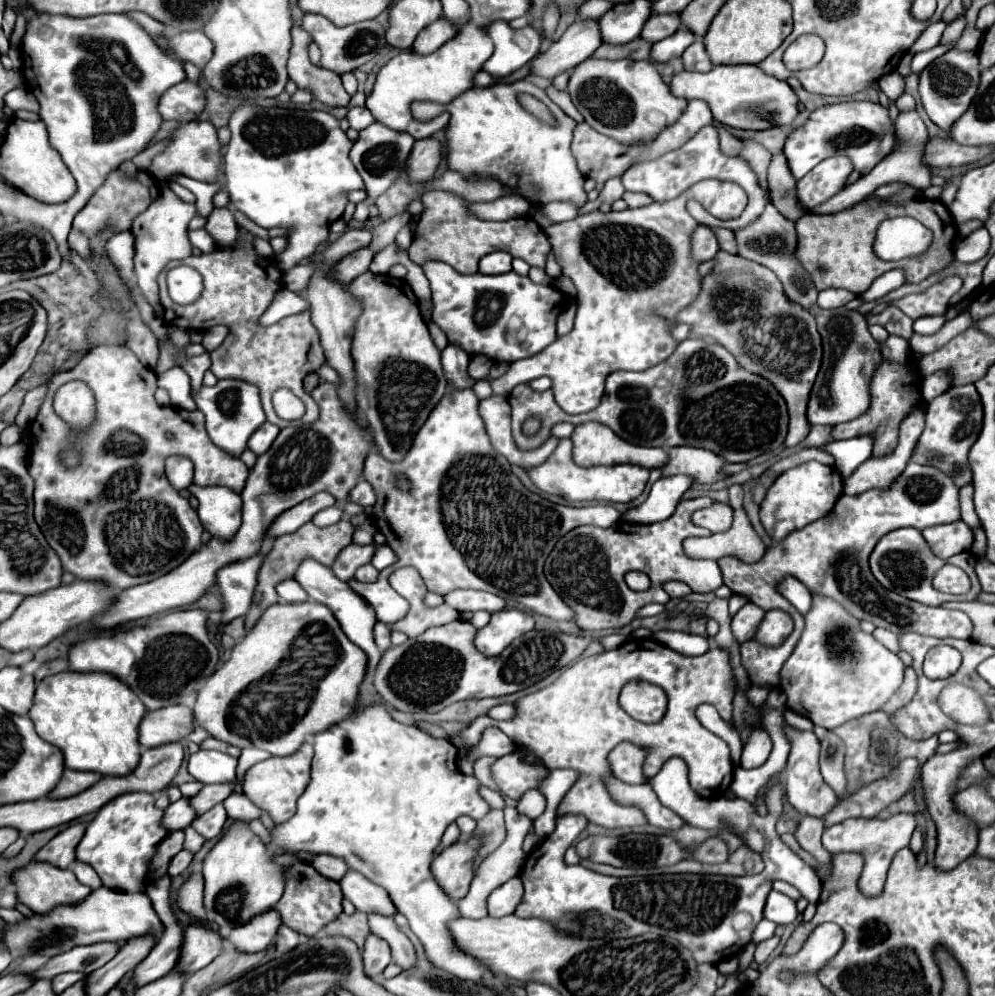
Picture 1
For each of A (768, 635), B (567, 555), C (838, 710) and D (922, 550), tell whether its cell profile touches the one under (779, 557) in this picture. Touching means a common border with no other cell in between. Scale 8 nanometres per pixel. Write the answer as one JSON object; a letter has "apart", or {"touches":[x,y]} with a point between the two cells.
{"A":{"touches":[786,636]},"B":{"touches":[720,570]},"C":{"touches":[792,652]},"D":{"touches":[877,578]}}

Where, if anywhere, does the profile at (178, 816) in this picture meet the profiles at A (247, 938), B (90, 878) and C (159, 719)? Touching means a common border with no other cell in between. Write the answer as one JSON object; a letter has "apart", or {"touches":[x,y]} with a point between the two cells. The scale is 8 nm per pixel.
{"A":"apart","B":"apart","C":"apart"}

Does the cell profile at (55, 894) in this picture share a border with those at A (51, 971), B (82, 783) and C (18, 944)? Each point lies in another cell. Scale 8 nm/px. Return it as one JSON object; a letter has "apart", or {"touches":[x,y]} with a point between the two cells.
{"A":"apart","B":"apart","C":{"touches":[65,905]}}

